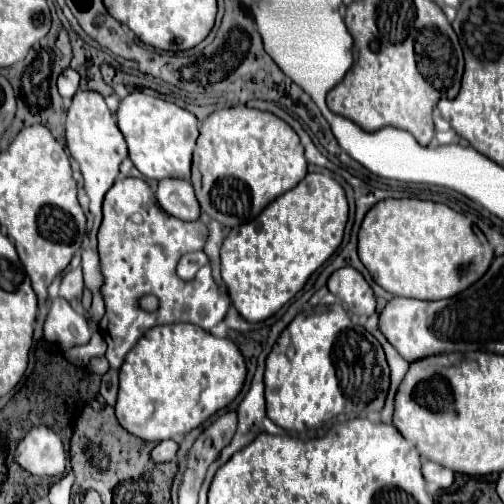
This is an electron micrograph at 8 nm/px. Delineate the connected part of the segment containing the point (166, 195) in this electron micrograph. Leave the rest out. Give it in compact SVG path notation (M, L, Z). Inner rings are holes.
M161 180L157 186L157 200L171 216L193 222L199 220L201 208L189 180Z

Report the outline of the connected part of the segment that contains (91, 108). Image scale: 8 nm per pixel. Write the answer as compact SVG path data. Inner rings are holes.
M79 90L71 102L71 108L67 112L67 144L71 156L79 162L81 174L85 178L85 192L91 200L89 208L101 208L103 196L107 190L113 186L117 174L119 174L119 164L127 158L127 142L117 128L117 120L107 108L103 96L99 92L85 92Z

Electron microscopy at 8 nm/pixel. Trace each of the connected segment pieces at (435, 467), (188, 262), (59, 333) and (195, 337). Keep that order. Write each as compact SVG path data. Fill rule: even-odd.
M435 462L423 464L423 476L427 482L435 482L439 488L449 488L453 484L453 470Z
M199 252L181 256L181 260L179 260L179 264L177 264L177 274L179 274L183 280L193 280L195 274L197 274L197 270L199 270Z
M55 298L45 320L45 338L63 350L69 350L87 344L91 332L83 314L75 312L65 298Z
M177 322L167 326L155 326L131 348L119 372L119 398L115 414L119 424L131 434L143 440L169 440L185 436L193 428L201 426L217 410L231 404L243 388L247 376L247 364L241 350L229 338L217 338L207 330L201 330L189 322Z

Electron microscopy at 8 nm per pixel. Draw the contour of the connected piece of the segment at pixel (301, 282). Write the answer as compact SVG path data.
M307 174L293 190L273 200L259 218L233 228L221 248L221 276L239 314L249 322L261 322L283 308L305 286L309 276L339 248L347 218L349 204L341 184L325 174Z

